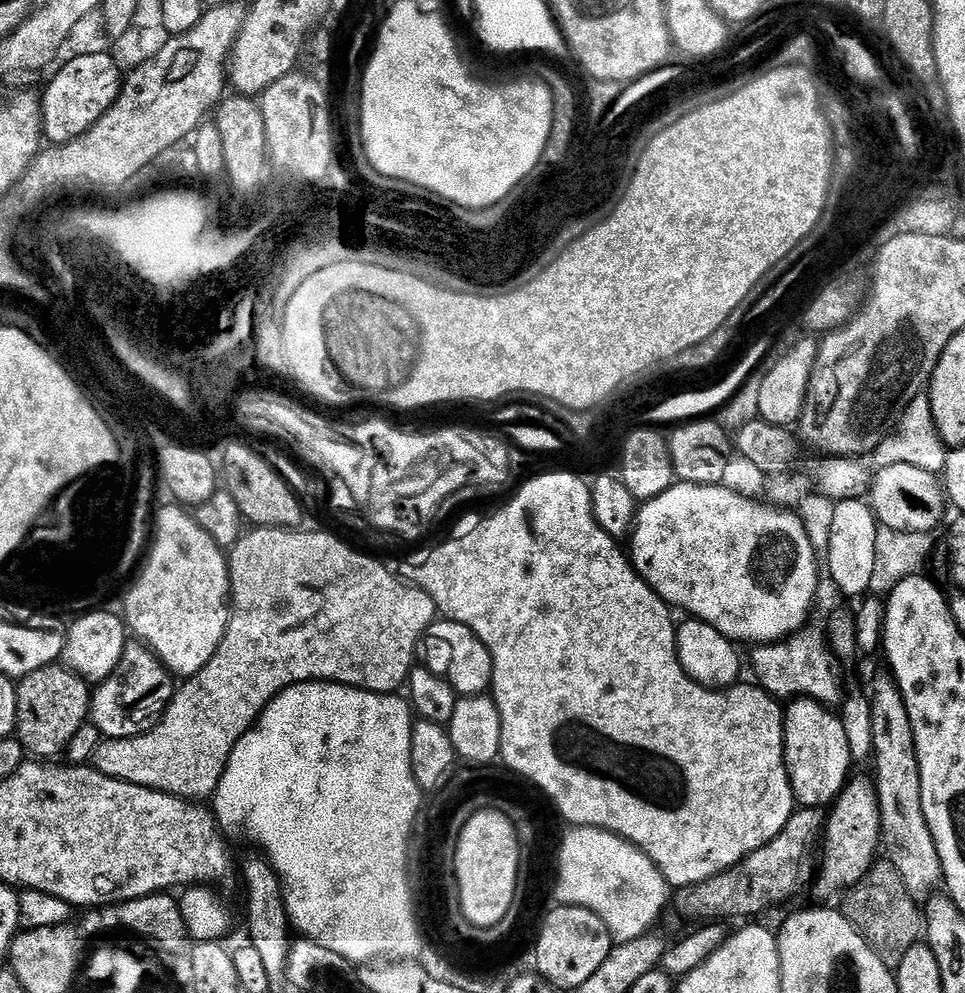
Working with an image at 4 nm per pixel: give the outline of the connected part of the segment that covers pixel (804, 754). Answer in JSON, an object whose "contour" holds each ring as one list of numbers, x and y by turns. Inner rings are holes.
{"contour":[[796,698,791,703,792,705,784,708,784,761,790,786,794,790,794,798,800,808,819,809,820,804,831,805,844,791,844,786,850,779,848,771,852,768,853,745,846,738,841,717,831,707,807,698]]}

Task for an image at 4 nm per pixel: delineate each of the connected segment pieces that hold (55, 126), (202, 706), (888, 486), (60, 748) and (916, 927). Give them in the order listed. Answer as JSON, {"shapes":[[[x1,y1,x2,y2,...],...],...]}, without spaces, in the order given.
{"shapes":[[[107,51,85,56,73,55,70,60,69,64,49,82,48,88,52,92,42,96,42,132,47,139,49,136,53,145,66,144,85,135,120,96,122,68]],[[253,527,248,531,241,535,240,540,230,550,230,555,227,557,230,615,228,617,228,628,224,632,218,650,214,650,210,662,206,662,206,666,202,666,202,670,198,670,198,674,187,677,181,683,184,685,181,688,179,685,173,691,172,701,168,703,168,708,164,712,168,716,168,720,163,717,160,719,162,723,168,724,168,732,164,732,164,728,159,728,157,724,154,724,141,732,139,736,122,738,124,744,116,744,116,756,120,756,120,748,128,748,128,744,132,744,132,748,128,748,128,752,124,752,124,772,112,772,110,778,116,779,117,776,128,776,128,782,131,784,137,784,143,788,153,788,159,792,169,792,172,796,181,796,184,800,204,802,207,801,207,796,209,799,219,786,234,746,252,729,258,717,263,714,264,707,282,690,286,690,295,684,310,684,313,682,344,684,347,688,360,688,363,692,379,692,381,694,396,694,405,687,408,673,414,667,412,655,418,652,424,638,424,633,420,628,424,631,428,629,425,624,360,624,360,620,356,620,356,616,308,616,308,620,336,620,336,624,300,624,300,536,292,536,295,528]],[[895,464,880,468,873,475,870,489,870,505,877,521,890,530,918,534,935,533,935,528,944,520,946,493,937,473,918,470,918,466]],[[59,663,34,670,16,684,16,731,25,753,36,758,56,758,67,753,71,740,90,720,92,692,89,681]],[[880,858,872,868,843,897,842,911,846,919,858,930,860,937,867,942,870,950,882,958,887,968,895,969,906,958,906,950,921,943,922,908,910,896,902,876,896,866,887,858]]]}

